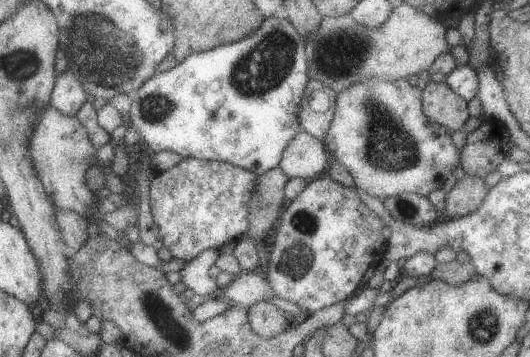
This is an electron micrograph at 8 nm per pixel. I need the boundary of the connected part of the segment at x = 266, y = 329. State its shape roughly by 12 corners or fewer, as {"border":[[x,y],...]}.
{"border":[[261,301],[250,307],[254,331],[263,338],[281,336],[289,316]]}

